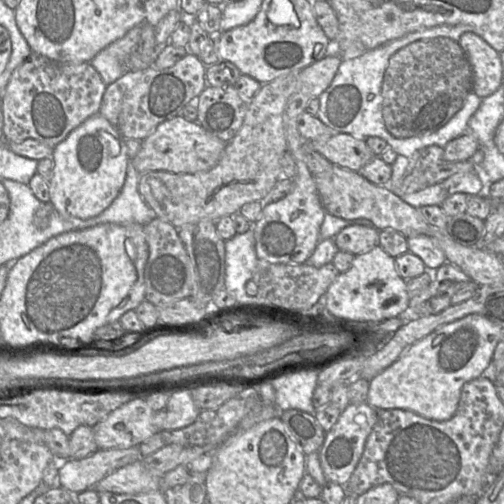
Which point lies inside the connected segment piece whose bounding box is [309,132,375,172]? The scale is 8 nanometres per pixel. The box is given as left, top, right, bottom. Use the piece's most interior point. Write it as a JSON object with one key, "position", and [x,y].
{"position":[341,149]}

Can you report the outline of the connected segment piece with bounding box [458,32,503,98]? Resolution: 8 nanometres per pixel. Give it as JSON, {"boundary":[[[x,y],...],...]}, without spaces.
{"boundary":[[[474,32],[463,33],[458,43],[472,67],[472,91],[481,98],[490,96],[499,88],[502,81],[503,67],[500,52]]]}

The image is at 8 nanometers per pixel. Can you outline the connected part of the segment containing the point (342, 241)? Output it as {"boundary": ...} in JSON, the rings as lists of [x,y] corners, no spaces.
{"boundary":[[[350,225],[343,228],[334,241],[340,251],[356,256],[369,252],[379,244],[379,231],[363,225]]]}

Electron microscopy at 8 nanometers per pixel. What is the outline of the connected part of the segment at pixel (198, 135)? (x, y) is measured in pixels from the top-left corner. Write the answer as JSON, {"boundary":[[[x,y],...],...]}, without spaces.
{"boundary":[[[181,115],[159,124],[152,134],[142,140],[141,149],[130,160],[139,174],[166,171],[175,174],[194,174],[208,171],[219,162],[226,143],[206,131],[197,121],[190,122]]]}

